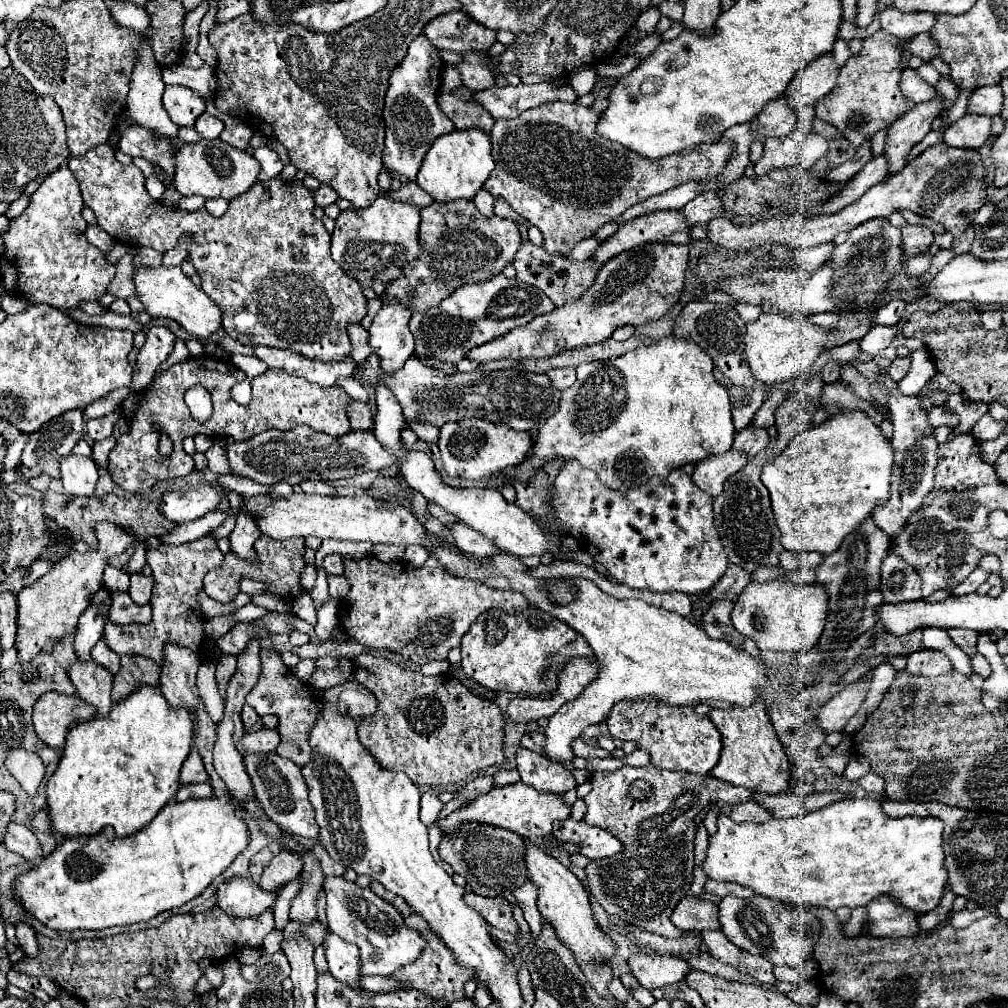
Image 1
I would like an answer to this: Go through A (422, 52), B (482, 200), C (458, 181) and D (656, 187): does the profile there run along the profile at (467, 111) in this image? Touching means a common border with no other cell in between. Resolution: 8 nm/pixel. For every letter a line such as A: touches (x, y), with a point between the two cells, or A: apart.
A: touches (444, 111)
B: apart
C: touches (473, 128)
D: touches (492, 127)

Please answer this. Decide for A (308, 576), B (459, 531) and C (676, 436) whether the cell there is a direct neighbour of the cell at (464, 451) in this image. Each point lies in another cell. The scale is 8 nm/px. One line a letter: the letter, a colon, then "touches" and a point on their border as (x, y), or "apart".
A: apart
B: apart
C: touches (518, 464)

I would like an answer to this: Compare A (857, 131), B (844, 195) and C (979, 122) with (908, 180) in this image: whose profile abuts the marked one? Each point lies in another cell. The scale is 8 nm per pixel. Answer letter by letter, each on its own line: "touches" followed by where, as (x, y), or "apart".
A: apart
B: touches (849, 204)
C: touches (958, 147)

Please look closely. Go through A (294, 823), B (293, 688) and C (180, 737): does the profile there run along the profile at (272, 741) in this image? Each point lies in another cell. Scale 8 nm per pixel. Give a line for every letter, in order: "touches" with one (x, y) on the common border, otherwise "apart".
A: touches (259, 753)
B: touches (279, 739)
C: apart

